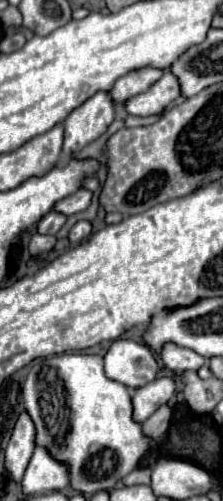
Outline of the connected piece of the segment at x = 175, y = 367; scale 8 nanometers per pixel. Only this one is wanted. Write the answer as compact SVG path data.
M166 342L166 346L162 346L160 350L160 360L164 362L164 366L168 370L172 370L174 374L186 372L186 370L198 370L206 360L196 354L190 348L182 348L174 342Z

